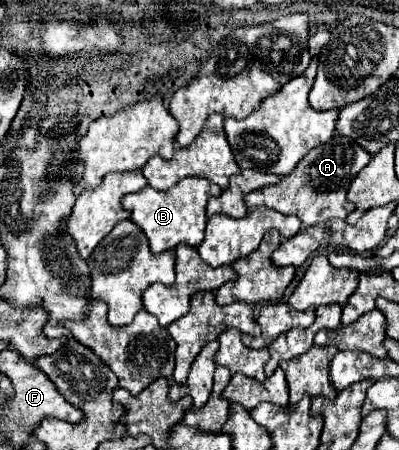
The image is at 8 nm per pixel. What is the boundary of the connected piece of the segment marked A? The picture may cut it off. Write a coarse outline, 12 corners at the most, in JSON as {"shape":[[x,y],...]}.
{"shape":[[336,133],[244,197],[304,225],[346,219],[372,155]]}

